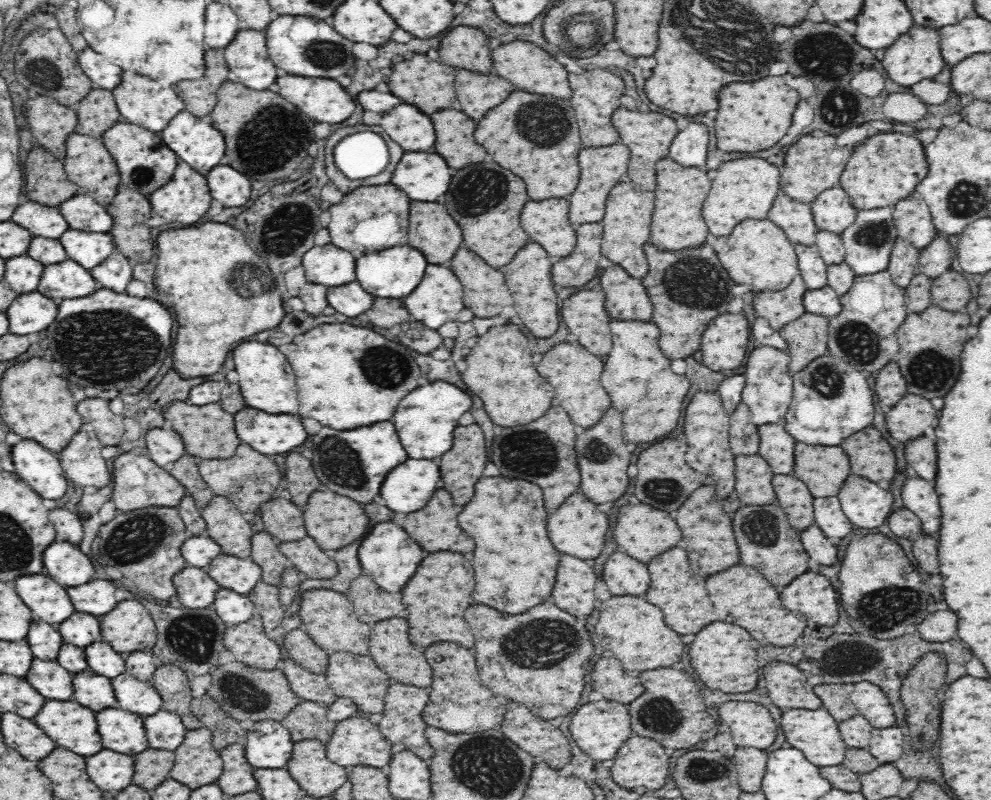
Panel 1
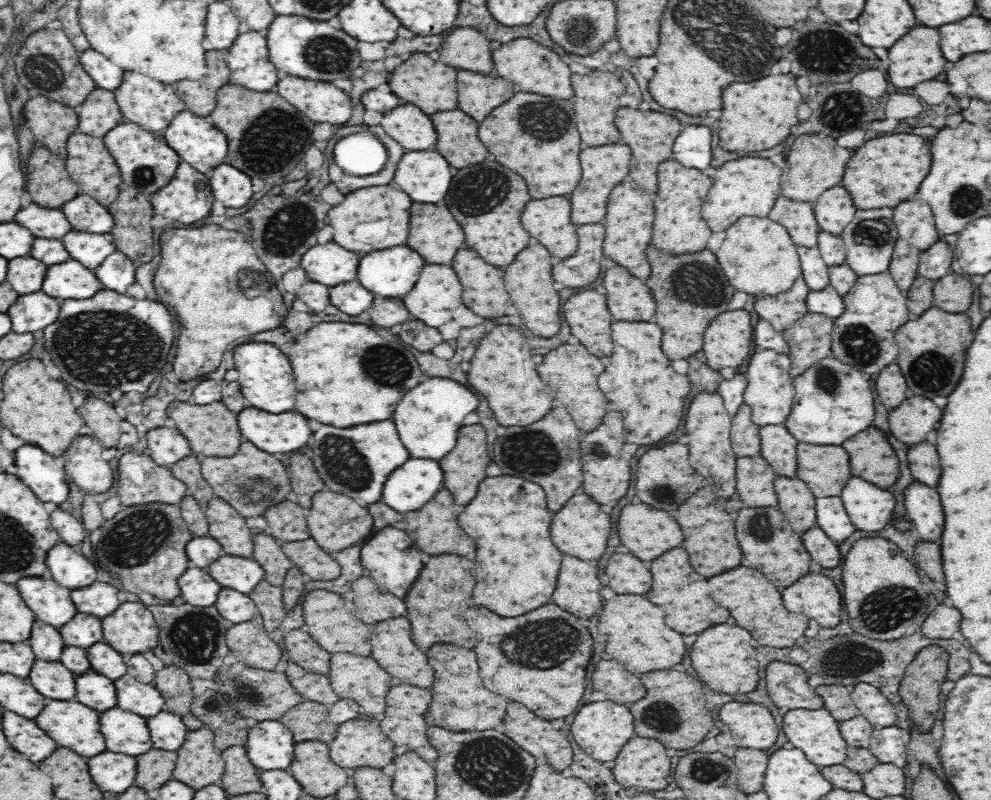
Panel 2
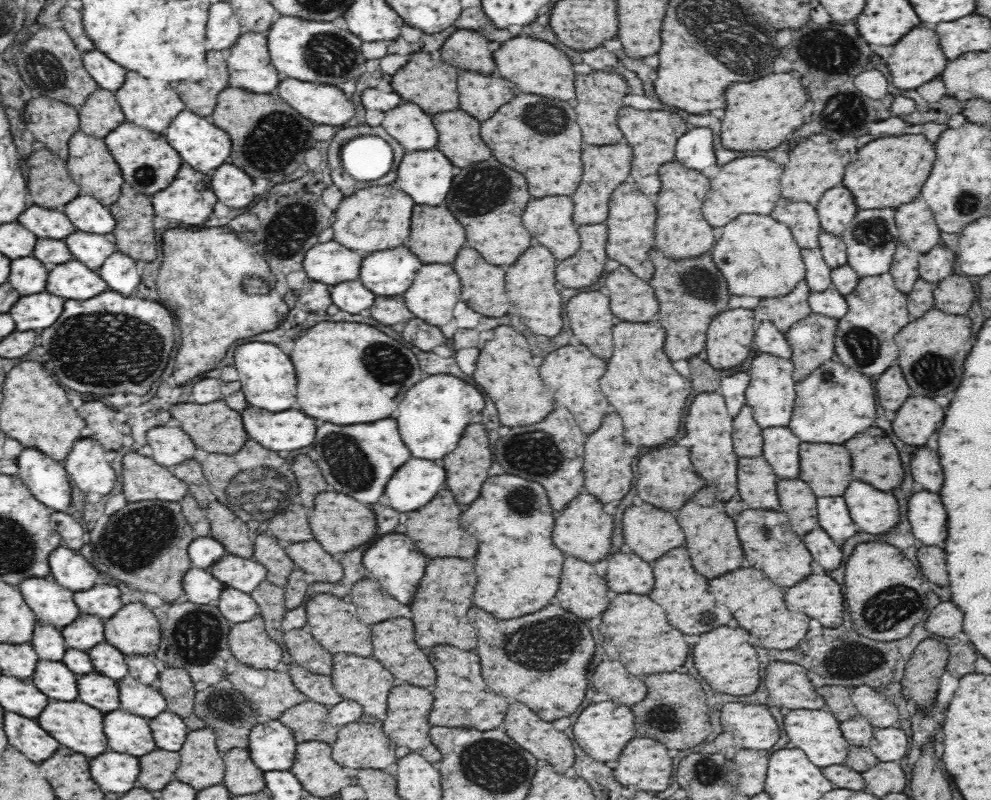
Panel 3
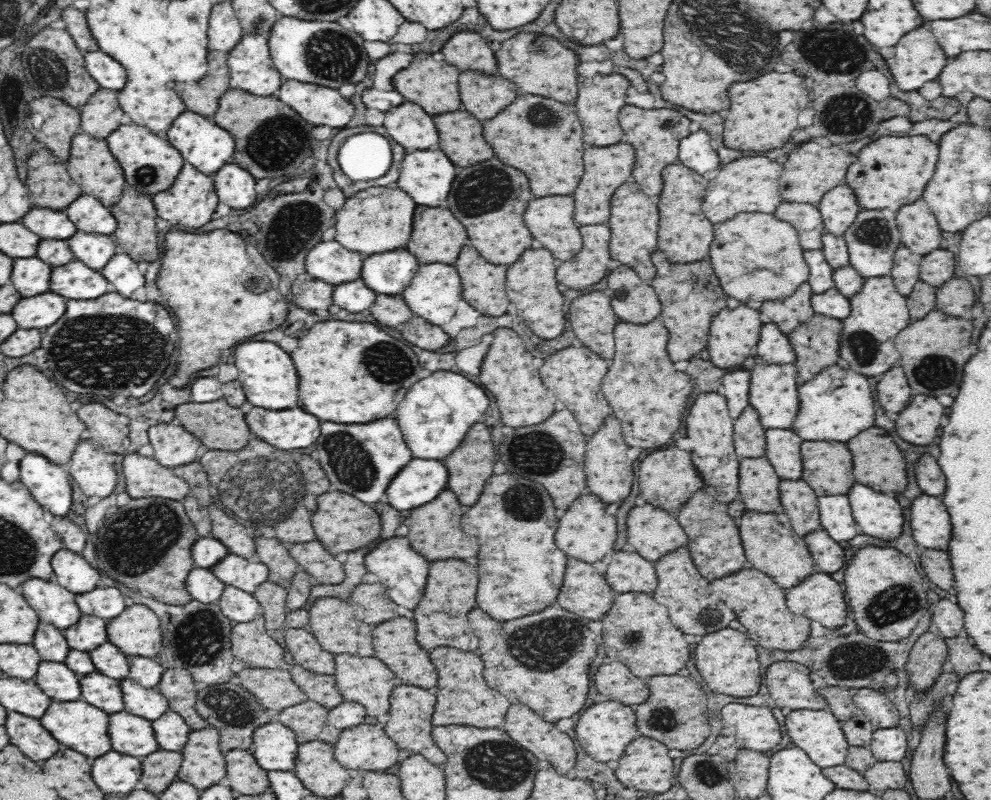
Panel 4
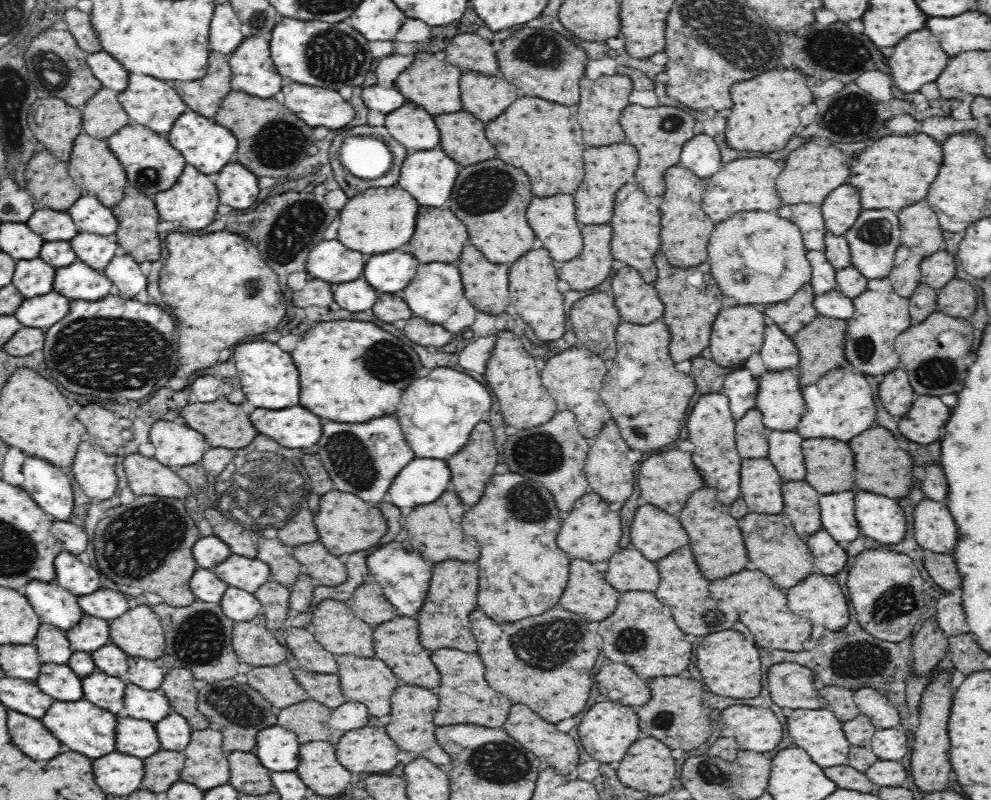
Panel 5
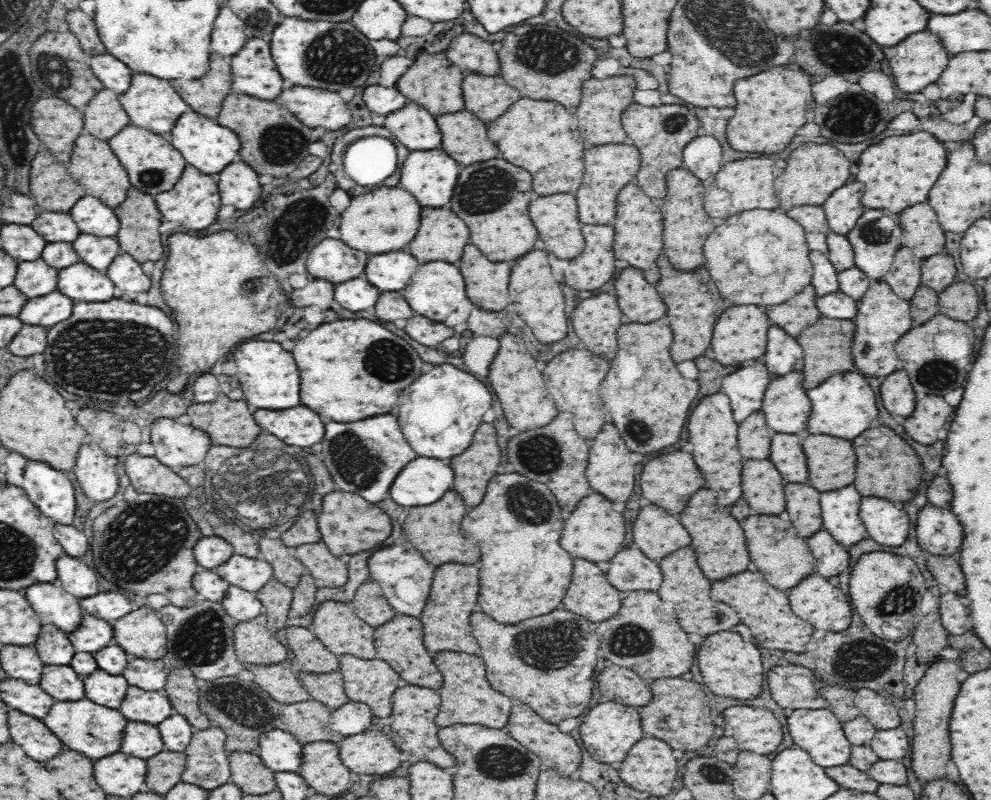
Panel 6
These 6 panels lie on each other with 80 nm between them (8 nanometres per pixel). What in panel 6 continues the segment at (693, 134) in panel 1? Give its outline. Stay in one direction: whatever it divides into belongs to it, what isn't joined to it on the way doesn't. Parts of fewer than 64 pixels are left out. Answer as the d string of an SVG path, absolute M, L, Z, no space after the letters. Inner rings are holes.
M696 136L683 150L683 166L707 183L721 169L722 148L712 136Z

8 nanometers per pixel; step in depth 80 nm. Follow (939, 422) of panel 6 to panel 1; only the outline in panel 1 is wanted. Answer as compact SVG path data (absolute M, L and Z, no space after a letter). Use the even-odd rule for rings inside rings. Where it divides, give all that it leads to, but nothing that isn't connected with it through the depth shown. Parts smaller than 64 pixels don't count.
M904 396L890 412L886 412L886 424L892 438L908 440L922 436L926 428L938 424L938 412L926 398L920 396Z

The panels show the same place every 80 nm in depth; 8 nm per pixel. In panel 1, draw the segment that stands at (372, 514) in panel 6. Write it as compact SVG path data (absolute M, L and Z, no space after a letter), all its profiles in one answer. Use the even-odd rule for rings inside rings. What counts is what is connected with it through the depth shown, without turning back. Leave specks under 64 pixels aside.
M314 492L306 504L304 512L304 524L308 536L316 540L316 544L324 550L338 550L342 546L352 544L354 540L362 538L368 532L368 518L358 502L344 498L334 492Z

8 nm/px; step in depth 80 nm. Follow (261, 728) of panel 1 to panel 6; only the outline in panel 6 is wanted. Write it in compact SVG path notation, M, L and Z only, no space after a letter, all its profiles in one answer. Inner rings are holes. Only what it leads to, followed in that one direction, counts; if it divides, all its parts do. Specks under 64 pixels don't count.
M270 730L259 737L256 754L274 772L296 772L302 764L303 746L284 730Z

